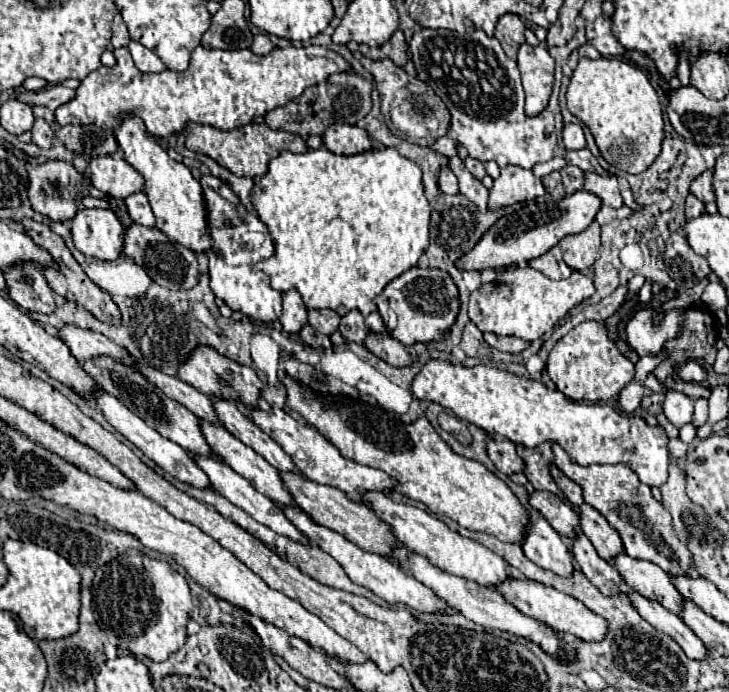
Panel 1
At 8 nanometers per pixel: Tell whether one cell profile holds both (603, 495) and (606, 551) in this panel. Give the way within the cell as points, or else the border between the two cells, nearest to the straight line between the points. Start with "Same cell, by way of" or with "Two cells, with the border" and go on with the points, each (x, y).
Two cells, with the border (584, 502), (597, 509), (607, 519), (609, 525), (615, 528), (615, 531), (617, 531), (622, 539), (624, 552)

